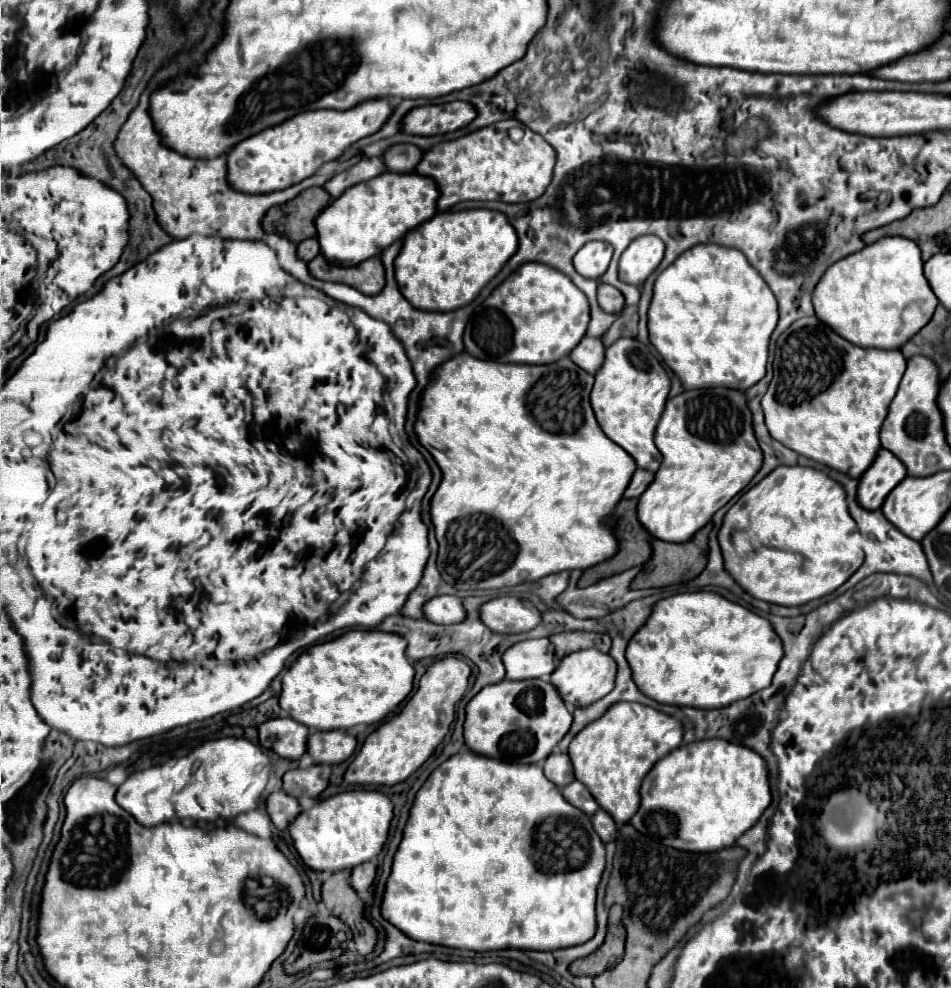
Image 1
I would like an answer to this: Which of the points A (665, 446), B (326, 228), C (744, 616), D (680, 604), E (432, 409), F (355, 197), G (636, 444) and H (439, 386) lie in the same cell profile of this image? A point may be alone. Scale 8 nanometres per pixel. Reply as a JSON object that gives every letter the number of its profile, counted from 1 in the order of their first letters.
{"A":1,"B":2,"C":3,"D":3,"E":4,"F":2,"G":5,"H":4}

